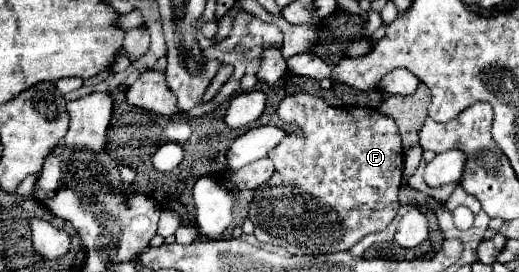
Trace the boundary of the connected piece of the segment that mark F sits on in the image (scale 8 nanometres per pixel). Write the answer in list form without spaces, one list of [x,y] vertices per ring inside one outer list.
[[[294,93],[294,95],[288,95],[280,101],[280,107],[278,107],[278,117],[284,121],[284,123],[294,123],[302,133],[298,135],[288,135],[278,147],[274,147],[270,151],[270,159],[274,161],[274,175],[268,183],[260,185],[256,191],[254,191],[254,199],[250,203],[250,211],[248,211],[248,219],[254,223],[256,231],[256,239],[262,241],[262,243],[270,243],[270,245],[280,245],[284,249],[288,249],[288,253],[292,255],[306,255],[306,253],[312,253],[312,255],[318,255],[318,253],[336,253],[336,251],[348,251],[354,243],[358,243],[360,239],[364,239],[366,235],[370,233],[378,233],[378,231],[384,231],[392,219],[396,217],[396,211],[400,207],[398,203],[398,189],[402,185],[402,141],[400,141],[400,135],[398,135],[398,125],[394,123],[394,119],[390,119],[388,115],[382,115],[378,113],[376,109],[368,109],[368,107],[330,107],[324,99],[316,97],[316,95],[310,95],[310,93]]]

